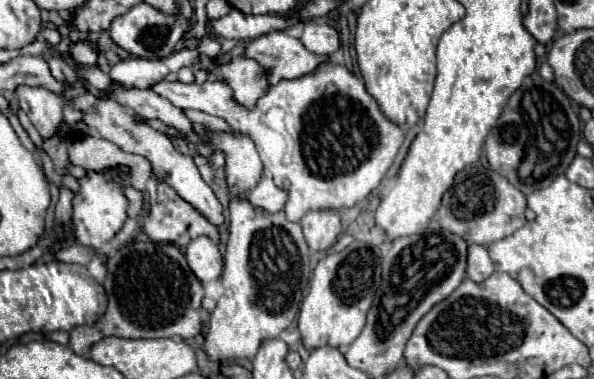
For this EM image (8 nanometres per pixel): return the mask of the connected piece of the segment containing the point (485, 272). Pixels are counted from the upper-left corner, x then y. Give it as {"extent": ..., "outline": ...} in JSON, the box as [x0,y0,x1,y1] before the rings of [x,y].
{"extent":[467,244,495,282],"outline":[[[469,244],[467,250],[467,278],[471,278],[473,282],[481,282],[485,278],[491,276],[491,272],[495,270],[487,250],[479,244]]]}

